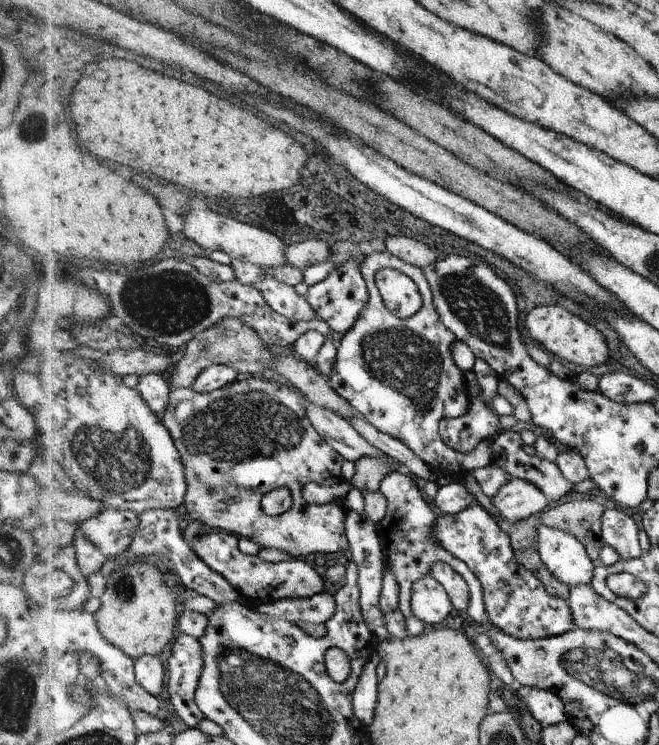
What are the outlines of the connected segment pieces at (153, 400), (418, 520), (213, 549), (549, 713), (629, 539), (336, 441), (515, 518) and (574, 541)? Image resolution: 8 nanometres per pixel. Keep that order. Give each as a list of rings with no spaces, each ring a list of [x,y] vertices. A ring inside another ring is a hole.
[[[163,374],[141,375],[138,388],[154,412],[162,416],[168,410],[174,389],[168,376]]]
[[[394,470],[380,481],[380,492],[387,500],[387,514],[384,523],[379,526],[377,534],[379,536],[379,543],[382,549],[382,566],[384,570],[390,568],[396,582],[400,588],[400,596],[398,596],[400,612],[406,620],[406,630],[408,636],[420,636],[424,633],[424,623],[418,620],[412,614],[412,606],[410,606],[410,599],[412,594],[412,585],[417,580],[424,578],[430,573],[432,564],[438,562],[446,562],[450,568],[454,568],[460,576],[468,583],[470,591],[470,602],[465,614],[469,621],[484,624],[489,620],[487,610],[485,609],[485,598],[482,585],[479,578],[468,568],[465,562],[450,554],[448,550],[440,548],[434,544],[432,540],[432,528],[436,522],[436,514],[430,509],[430,505],[422,498],[422,492],[418,489],[416,482],[404,470]]]
[[[205,529],[203,535],[196,537],[194,540],[196,552],[199,556],[211,566],[216,572],[220,572],[225,576],[244,596],[245,601],[259,609],[261,604],[271,604],[286,598],[310,598],[314,594],[322,592],[322,578],[318,576],[318,572],[308,566],[308,562],[302,562],[302,559],[293,558],[288,561],[279,563],[266,562],[258,555],[245,554],[241,548],[241,536],[228,531]]]
[[[521,685],[514,691],[542,726],[555,725],[568,719],[565,703],[557,693],[536,686]]]
[[[618,508],[605,509],[601,519],[601,536],[605,545],[614,547],[622,560],[638,558],[643,552],[638,544],[636,522]]]
[[[306,399],[306,408],[309,409],[309,417],[321,436],[343,457],[346,461],[355,462],[363,456],[370,458],[380,458],[386,456],[380,448],[372,446],[372,444],[364,440],[364,436],[360,436],[349,420],[343,419],[339,414],[320,408],[316,404],[312,404]]]
[[[511,478],[506,484],[502,485],[502,488],[493,496],[492,504],[494,508],[498,510],[498,514],[502,514],[504,521],[501,523],[514,524],[524,520],[529,516],[536,513],[542,513],[548,508],[549,498],[537,485],[530,483],[529,481],[519,478]]]
[[[540,524],[536,534],[540,558],[556,580],[569,587],[591,582],[596,565],[577,537],[546,524]]]

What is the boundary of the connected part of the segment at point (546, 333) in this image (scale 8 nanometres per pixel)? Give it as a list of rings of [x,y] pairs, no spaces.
[[[537,306],[528,312],[524,326],[532,340],[544,351],[552,352],[556,358],[580,364],[585,368],[604,364],[608,358],[608,348],[606,348],[604,336],[596,330],[596,327],[584,322],[582,318],[578,318],[577,315],[568,312],[563,307]]]

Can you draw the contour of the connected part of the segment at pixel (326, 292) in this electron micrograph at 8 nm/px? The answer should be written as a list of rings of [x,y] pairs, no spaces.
[[[350,258],[344,264],[338,263],[338,268],[332,270],[332,274],[328,278],[310,285],[308,293],[304,296],[316,312],[316,316],[325,320],[329,327],[338,334],[345,334],[350,330],[352,324],[356,322],[360,310],[368,302],[369,294],[360,268],[360,262],[356,262],[354,258]]]

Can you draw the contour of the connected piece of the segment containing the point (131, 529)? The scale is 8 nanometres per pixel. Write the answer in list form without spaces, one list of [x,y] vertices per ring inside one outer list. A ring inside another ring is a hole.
[[[107,510],[80,525],[86,538],[90,538],[106,556],[121,558],[130,549],[140,530],[140,513],[134,510]]]

